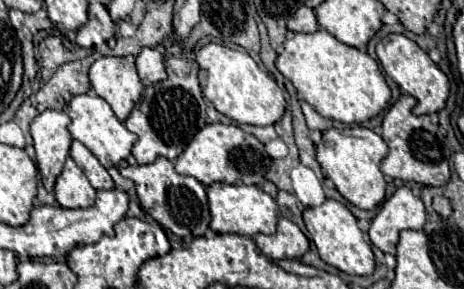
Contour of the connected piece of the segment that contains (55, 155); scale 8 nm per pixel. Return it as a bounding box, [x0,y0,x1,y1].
[30,109,72,193]

